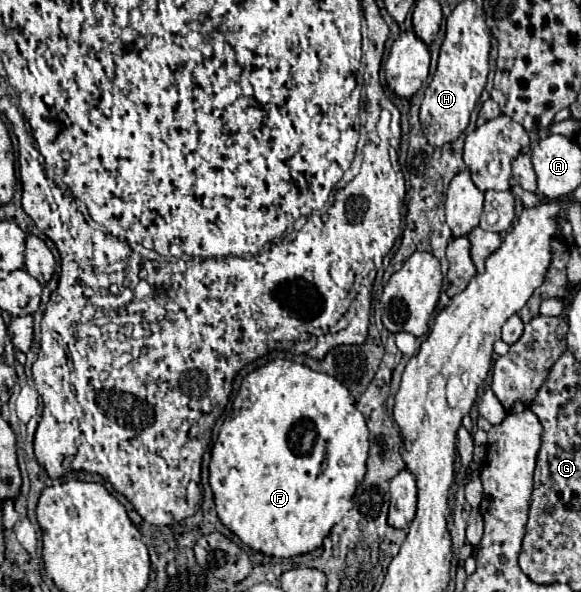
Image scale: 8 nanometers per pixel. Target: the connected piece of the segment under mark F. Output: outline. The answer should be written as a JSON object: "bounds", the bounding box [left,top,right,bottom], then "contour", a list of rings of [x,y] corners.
{"bounds":[209,359,369,557],"contour":[[[273,359],[269,363],[265,363],[263,367],[251,371],[235,399],[233,399],[233,415],[229,419],[225,419],[221,431],[219,431],[219,439],[211,448],[211,461],[209,463],[209,483],[215,495],[215,505],[217,505],[217,515],[221,519],[223,525],[227,525],[243,543],[251,545],[253,549],[265,553],[265,555],[273,555],[273,557],[295,557],[295,555],[303,555],[309,553],[317,547],[321,547],[323,537],[331,531],[331,527],[335,523],[339,523],[345,513],[351,509],[351,499],[353,493],[357,489],[357,485],[363,481],[365,475],[365,461],[369,455],[369,429],[365,423],[365,417],[361,415],[361,411],[355,407],[355,401],[349,395],[349,389],[345,389],[345,385],[341,385],[335,377],[329,377],[327,373],[319,373],[313,371],[307,365],[295,363],[295,361],[287,361],[287,359]]]}

